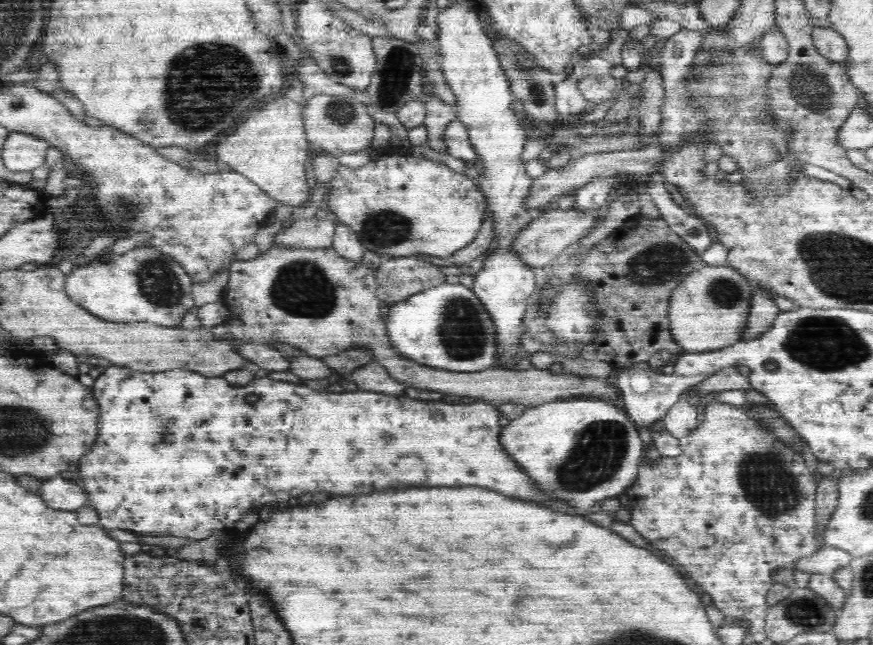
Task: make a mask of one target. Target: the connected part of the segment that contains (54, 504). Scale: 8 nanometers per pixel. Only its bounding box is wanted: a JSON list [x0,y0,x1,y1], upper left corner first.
[38,476,86,511]

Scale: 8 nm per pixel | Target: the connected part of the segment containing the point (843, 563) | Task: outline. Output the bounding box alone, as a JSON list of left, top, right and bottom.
[792,546,851,576]

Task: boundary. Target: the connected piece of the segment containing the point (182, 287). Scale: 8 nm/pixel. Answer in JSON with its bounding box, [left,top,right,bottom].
[62,243,194,327]

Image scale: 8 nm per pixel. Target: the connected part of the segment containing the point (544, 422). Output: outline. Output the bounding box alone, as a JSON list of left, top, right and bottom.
[498,396,644,514]

